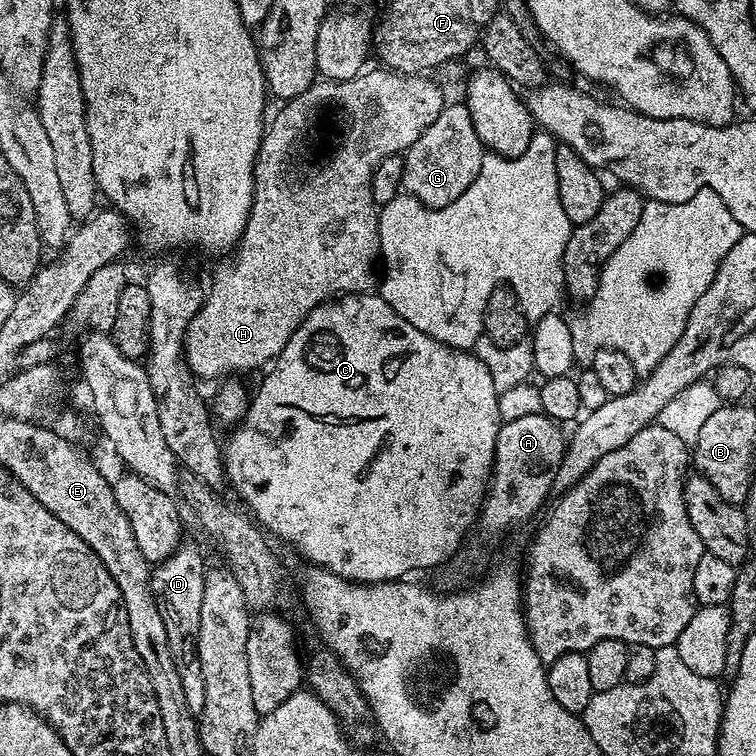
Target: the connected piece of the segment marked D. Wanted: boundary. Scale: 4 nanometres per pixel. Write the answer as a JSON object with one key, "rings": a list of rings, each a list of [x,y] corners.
{"rings":[[[188,542],[181,543],[170,558],[155,565],[152,570],[152,593],[158,602],[158,614],[162,614],[162,622],[166,625],[170,654],[182,681],[186,703],[197,714],[206,702],[206,682],[202,682],[202,662],[198,658],[198,626],[202,622],[205,571],[203,554]]]}

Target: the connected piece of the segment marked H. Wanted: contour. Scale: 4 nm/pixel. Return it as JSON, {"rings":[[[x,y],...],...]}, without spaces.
{"rings":[[[376,66],[376,69],[365,70],[360,75],[350,78],[349,80],[326,80],[321,79],[319,82],[310,86],[310,90],[306,90],[306,94],[298,94],[298,98],[287,101],[283,105],[284,108],[276,117],[271,117],[270,123],[265,127],[264,137],[260,143],[260,149],[256,155],[256,165],[254,166],[254,194],[252,195],[252,209],[248,215],[248,221],[244,227],[244,233],[240,235],[240,242],[234,249],[234,255],[231,257],[232,269],[229,270],[226,265],[220,264],[216,268],[216,273],[212,276],[212,285],[209,283],[206,288],[206,295],[204,298],[204,304],[200,309],[196,311],[196,315],[193,316],[191,322],[188,323],[188,329],[184,335],[184,357],[188,359],[188,365],[192,371],[192,375],[204,380],[216,380],[221,378],[231,377],[233,374],[240,374],[236,372],[244,372],[247,368],[260,368],[271,365],[272,361],[279,356],[280,351],[286,346],[286,342],[290,342],[290,338],[294,334],[294,330],[298,330],[298,326],[302,326],[302,322],[308,317],[312,311],[319,304],[325,303],[337,296],[347,296],[354,292],[372,292],[378,284],[378,261],[381,259],[380,254],[380,231],[378,230],[378,222],[380,221],[378,215],[378,206],[374,202],[374,198],[370,194],[370,182],[374,178],[374,170],[378,170],[378,162],[382,162],[382,158],[390,158],[391,156],[398,156],[408,151],[410,146],[414,146],[414,142],[418,142],[418,138],[422,138],[422,134],[426,130],[426,126],[430,126],[430,122],[434,122],[434,118],[438,118],[438,114],[446,106],[446,99],[444,100],[444,92],[435,84],[432,80],[427,80],[429,77],[424,74],[405,75],[403,72],[393,72],[383,66]]]}

